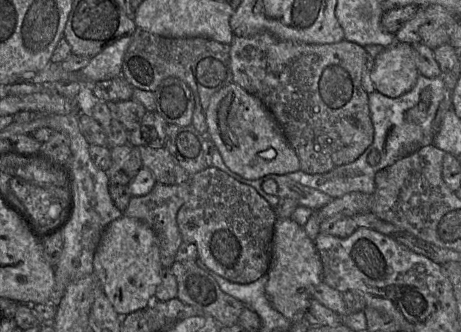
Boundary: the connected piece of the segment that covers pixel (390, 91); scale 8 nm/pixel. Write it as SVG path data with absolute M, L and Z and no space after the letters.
M396 39L372 61L370 76L375 90L384 96L397 98L410 91L419 76L413 46L408 43L399 42Z

